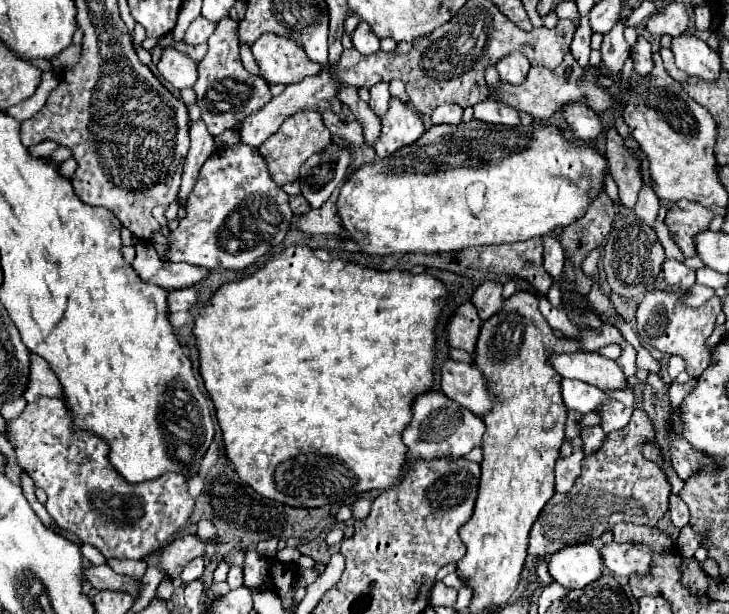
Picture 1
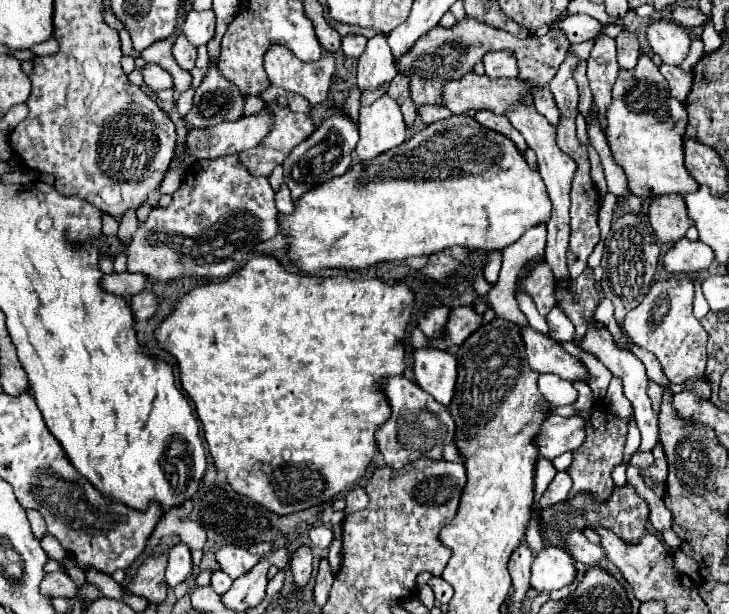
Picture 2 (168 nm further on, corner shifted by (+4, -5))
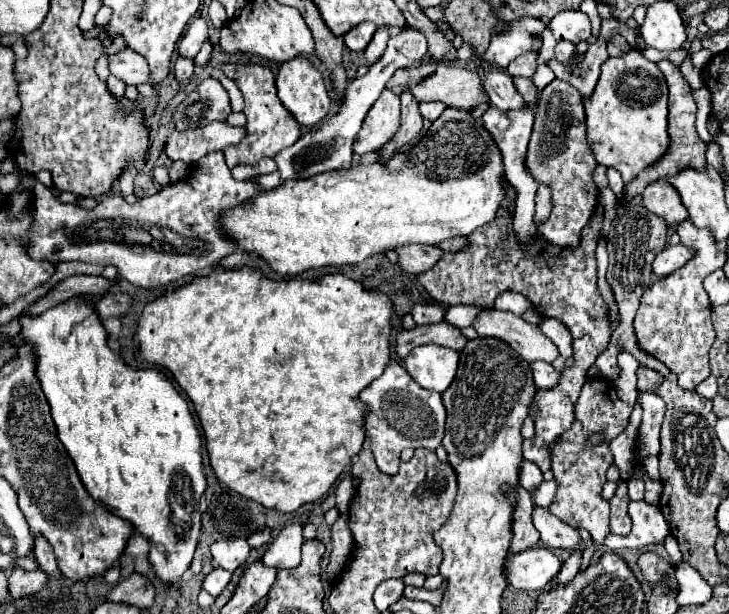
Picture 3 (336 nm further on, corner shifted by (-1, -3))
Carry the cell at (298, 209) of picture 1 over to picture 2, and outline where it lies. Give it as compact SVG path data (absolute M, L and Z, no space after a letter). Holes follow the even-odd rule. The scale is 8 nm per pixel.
M286 185L280 187L280 191L276 193L276 207L280 213L292 213L292 195Z

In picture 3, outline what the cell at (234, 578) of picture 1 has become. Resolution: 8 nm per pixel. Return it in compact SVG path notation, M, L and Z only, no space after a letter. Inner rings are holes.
M213 569L205 581L203 581L203 589L207 589L213 597L217 597L231 581L231 573L225 571L225 569Z

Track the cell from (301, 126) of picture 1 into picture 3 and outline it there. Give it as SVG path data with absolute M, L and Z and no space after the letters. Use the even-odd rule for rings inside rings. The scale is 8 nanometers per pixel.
M239 61L239 63L227 63L223 73L237 83L237 87L245 97L243 113L247 117L247 133L249 133L249 137L245 137L241 145L233 145L233 149L225 149L225 161L229 169L241 163L257 165L263 157L275 157L279 151L291 147L301 137L301 125L295 121L295 117L285 109L281 99L277 97L275 77L269 67L253 65L253 63L249 65Z

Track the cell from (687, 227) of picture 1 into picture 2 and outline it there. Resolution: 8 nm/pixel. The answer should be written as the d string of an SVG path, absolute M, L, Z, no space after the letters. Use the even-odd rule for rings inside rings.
M656 195L650 199L648 205L648 219L654 229L654 235L662 243L676 243L688 227L692 227L692 221L686 213L686 203L680 195Z

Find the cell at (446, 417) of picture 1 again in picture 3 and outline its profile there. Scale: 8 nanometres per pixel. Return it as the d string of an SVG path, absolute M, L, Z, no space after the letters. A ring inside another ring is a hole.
M391 361L385 367L385 373L361 391L359 399L365 401L371 411L369 417L365 417L365 431L371 441L375 461L383 473L395 475L399 471L401 451L407 447L435 451L441 445L447 417L441 395L435 391L425 391L421 385L417 385L397 361Z

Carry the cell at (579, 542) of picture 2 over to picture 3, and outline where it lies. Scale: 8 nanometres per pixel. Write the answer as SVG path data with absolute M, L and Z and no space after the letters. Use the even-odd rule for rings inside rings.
M537 507L533 513L533 525L541 533L541 543L549 549L563 549L575 551L581 545L581 535L575 527L567 525L553 513L543 507Z

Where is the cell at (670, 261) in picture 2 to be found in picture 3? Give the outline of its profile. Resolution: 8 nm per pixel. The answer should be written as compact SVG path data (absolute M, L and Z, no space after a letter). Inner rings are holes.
M683 243L679 245L669 245L667 249L663 249L663 253L659 253L653 261L653 273L659 277L671 275L673 271L685 267L691 259L695 257L695 249L687 247Z

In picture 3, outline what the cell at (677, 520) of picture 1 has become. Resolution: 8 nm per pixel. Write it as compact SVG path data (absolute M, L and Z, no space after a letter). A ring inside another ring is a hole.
M633 478L627 482L628 495L633 501L644 500L645 484L641 478Z

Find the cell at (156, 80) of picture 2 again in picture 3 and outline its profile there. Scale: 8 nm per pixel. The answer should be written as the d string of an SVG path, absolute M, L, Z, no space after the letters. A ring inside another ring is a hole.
M125 49L117 55L109 57L109 69L111 75L123 79L127 85L139 85L139 83L149 83L149 65L145 63L145 57Z

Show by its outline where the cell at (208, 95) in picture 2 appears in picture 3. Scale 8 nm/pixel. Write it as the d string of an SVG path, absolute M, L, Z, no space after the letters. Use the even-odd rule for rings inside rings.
M217 79L201 81L175 109L175 127L179 131L197 129L213 121L225 121L231 115L231 101Z

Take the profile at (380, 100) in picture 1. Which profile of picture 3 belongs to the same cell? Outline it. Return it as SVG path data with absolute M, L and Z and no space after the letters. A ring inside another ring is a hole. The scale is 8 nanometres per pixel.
M379 27L375 31L375 37L371 39L371 43L365 49L365 61L367 61L367 65L373 65L373 63L377 63L381 59L381 55L387 49L387 39L389 39L387 29L385 27Z

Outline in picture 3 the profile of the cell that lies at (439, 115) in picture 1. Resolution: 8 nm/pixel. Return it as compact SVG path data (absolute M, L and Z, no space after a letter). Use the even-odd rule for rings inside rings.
M421 103L419 109L421 109L421 115L423 115L425 119L435 121L435 119L447 109L447 105L445 105L445 103Z

